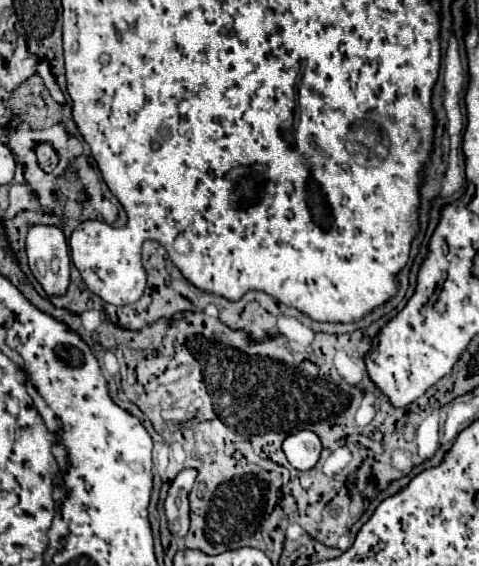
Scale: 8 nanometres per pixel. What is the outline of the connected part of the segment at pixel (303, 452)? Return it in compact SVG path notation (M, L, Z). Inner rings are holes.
M300 430L286 436L286 440L282 442L282 450L294 468L310 470L320 458L322 444L312 430Z

